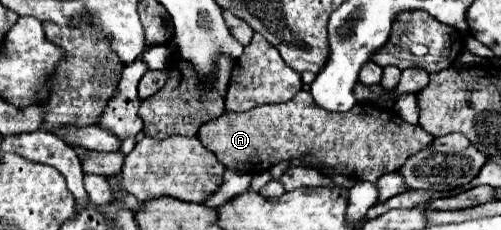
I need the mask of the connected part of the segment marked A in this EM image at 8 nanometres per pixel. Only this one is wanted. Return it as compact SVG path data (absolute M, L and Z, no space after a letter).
M299 91L291 101L279 105L257 105L245 113L225 111L215 121L205 123L197 137L225 167L251 175L267 171L281 161L305 161L307 165L317 163L335 175L371 183L377 183L385 173L397 171L407 157L433 141L431 133L403 121L391 107L363 101L347 113L331 113L319 109L309 91Z

